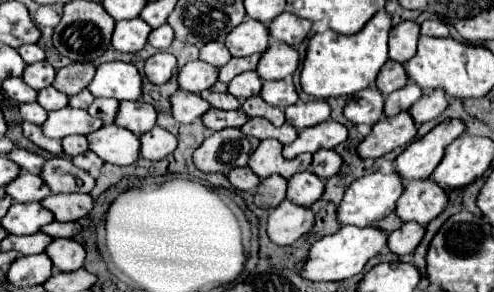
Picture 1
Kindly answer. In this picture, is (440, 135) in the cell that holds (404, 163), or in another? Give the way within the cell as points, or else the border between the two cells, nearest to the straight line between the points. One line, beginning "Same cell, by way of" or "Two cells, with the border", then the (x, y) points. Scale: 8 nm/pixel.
Same cell, by way of (425, 156)

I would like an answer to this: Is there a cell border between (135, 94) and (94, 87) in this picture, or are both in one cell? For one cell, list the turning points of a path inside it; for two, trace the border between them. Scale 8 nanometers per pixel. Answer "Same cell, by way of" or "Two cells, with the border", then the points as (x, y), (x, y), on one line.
Same cell, by way of (103, 81)

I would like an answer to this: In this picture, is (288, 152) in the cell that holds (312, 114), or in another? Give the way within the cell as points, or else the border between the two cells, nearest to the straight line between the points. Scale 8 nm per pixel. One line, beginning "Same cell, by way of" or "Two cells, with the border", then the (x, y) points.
Two cells, with the border (298, 131), (304, 130), (305, 128), (312, 128), (313, 126), (316, 126), (317, 124), (322, 124), (325, 120), (330, 119)

